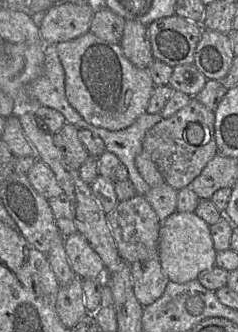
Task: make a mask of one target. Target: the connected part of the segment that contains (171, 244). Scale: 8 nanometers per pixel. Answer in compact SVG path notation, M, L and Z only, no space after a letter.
M175 211L161 222L159 260L169 281L186 283L215 266L217 251L214 248L210 225L195 212Z

